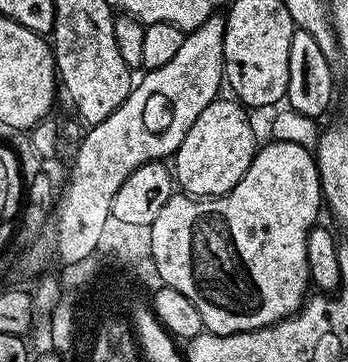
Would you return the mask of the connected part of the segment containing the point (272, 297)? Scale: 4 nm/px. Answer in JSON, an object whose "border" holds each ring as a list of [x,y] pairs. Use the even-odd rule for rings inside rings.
{"border":[[[269,139],[267,143],[268,145],[265,148],[264,145],[257,147],[256,156],[250,162],[246,174],[242,174],[240,181],[226,194],[207,198],[173,194],[166,202],[166,206],[162,206],[158,218],[154,218],[154,222],[151,224],[154,262],[157,263],[158,273],[161,274],[163,283],[167,287],[178,290],[178,294],[186,294],[186,298],[190,298],[190,302],[194,302],[198,314],[202,314],[205,329],[219,336],[249,332],[255,328],[268,328],[272,324],[277,324],[280,320],[285,320],[287,316],[292,316],[300,310],[301,304],[306,299],[306,293],[309,291],[307,288],[310,288],[306,242],[309,232],[317,227],[319,220],[316,219],[320,216],[320,208],[322,212],[320,171],[316,165],[316,157],[306,146],[297,146],[294,142]]]}

